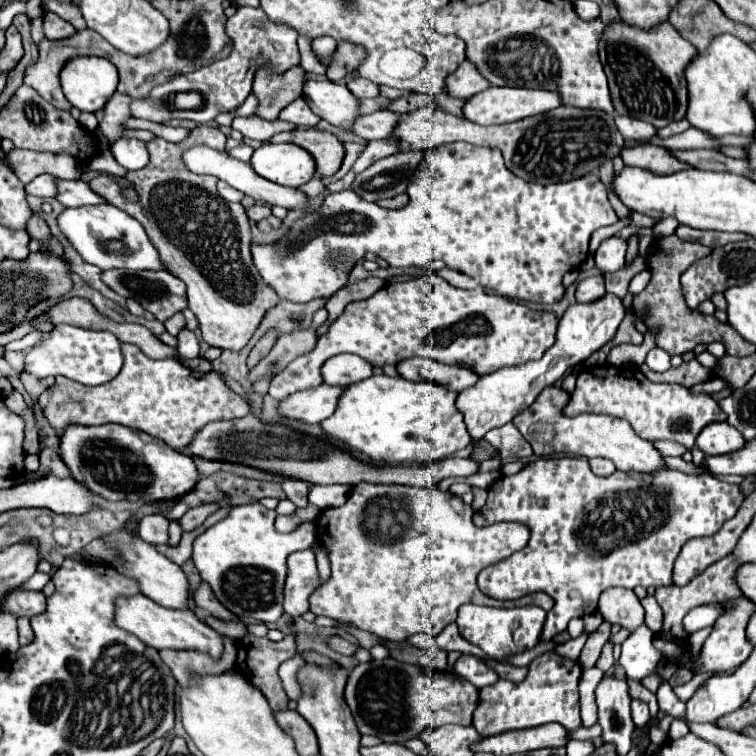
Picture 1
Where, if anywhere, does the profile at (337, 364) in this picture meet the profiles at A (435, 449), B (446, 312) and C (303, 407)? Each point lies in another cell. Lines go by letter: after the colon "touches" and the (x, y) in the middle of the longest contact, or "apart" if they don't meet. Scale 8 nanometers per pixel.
A: touches (358, 380)
B: touches (344, 353)
C: touches (332, 385)

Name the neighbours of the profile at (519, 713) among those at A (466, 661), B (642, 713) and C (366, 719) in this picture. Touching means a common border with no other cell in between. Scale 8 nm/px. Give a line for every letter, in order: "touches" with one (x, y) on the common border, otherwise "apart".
A: touches (490, 684)
B: apart
C: touches (476, 708)

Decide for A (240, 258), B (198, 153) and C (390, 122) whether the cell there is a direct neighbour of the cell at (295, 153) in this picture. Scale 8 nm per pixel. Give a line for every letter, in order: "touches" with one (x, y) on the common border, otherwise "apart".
A: apart
B: touches (270, 179)
C: apart

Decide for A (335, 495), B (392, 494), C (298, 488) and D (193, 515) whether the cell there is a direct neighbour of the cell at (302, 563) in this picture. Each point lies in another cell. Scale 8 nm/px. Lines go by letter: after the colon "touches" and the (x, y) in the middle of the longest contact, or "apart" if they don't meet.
A: apart
B: touches (310, 595)
C: apart
D: apart

